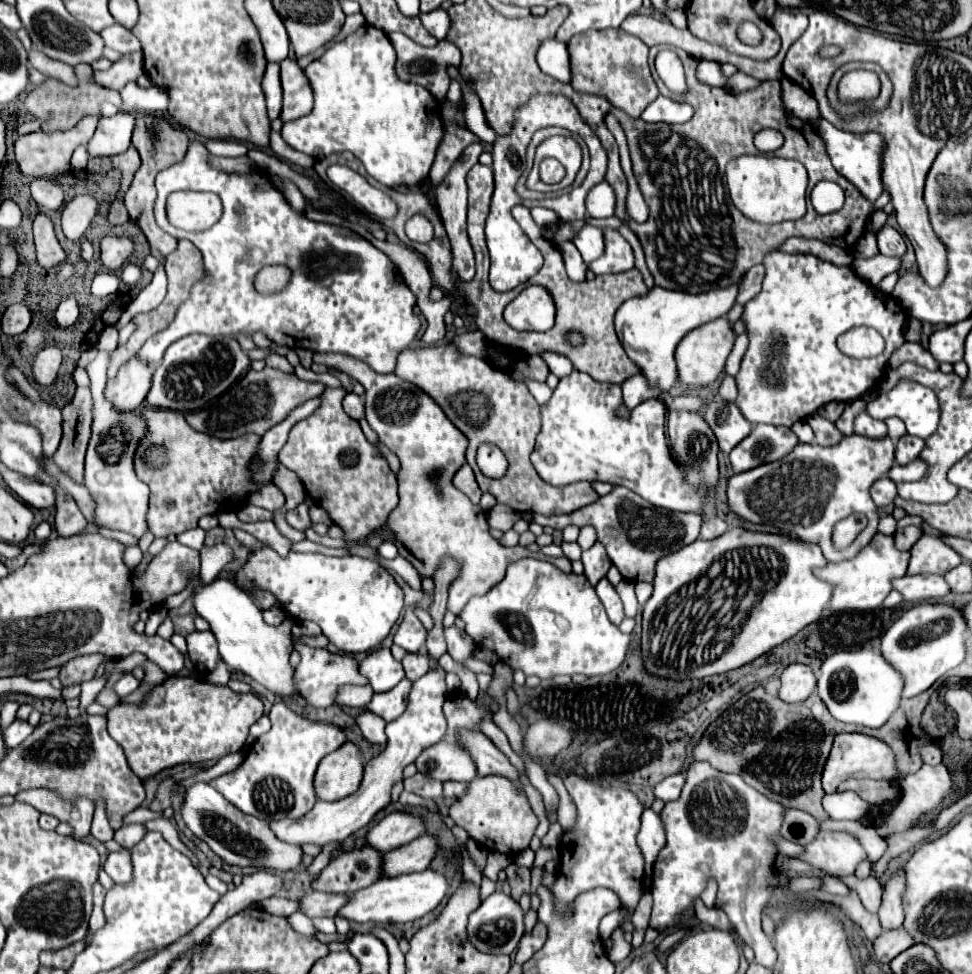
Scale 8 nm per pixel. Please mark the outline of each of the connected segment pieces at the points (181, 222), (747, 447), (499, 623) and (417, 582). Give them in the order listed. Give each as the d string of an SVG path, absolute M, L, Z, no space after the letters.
M175 192L167 198L167 220L187 232L211 228L223 214L221 200L215 194Z
M757 424L753 426L751 434L729 452L733 472L739 474L761 464L781 460L797 446L797 442L799 440L791 428Z
M521 558L507 568L505 578L487 594L471 598L459 616L467 624L467 634L479 648L493 650L501 662L511 666L511 670L523 670L525 676L551 680L559 674L573 676L577 672L585 676L609 674L625 660L631 636L621 634L619 628L609 622L603 604L597 600L595 588L591 584L587 586L587 582L589 580L585 576L563 574L545 560Z
M377 555L377 558L382 567L397 573L409 584L412 589L422 589L420 574L406 559L399 555L392 560L387 560L380 555Z

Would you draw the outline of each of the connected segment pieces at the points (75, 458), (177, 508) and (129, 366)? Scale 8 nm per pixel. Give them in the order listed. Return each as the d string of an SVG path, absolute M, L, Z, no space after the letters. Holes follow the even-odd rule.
M77 388L71 402L63 408L63 438L55 452L55 464L69 474L75 484L83 482L83 458L91 438L93 422L93 398L89 388Z
M141 408L141 416L147 426L147 436L137 446L135 474L151 490L147 524L157 538L197 528L197 520L207 514L237 512L245 506L247 496L259 490L249 470L249 464L259 448L259 434L219 440L215 436L195 432L185 422L185 416L175 410ZM151 446L155 446L153 454L161 456L163 464L147 462L147 458L151 458Z
M131 358L119 368L117 376L111 382L107 380L105 398L117 412L135 412L143 404L147 388L151 388L151 376L151 368L139 364L137 358Z

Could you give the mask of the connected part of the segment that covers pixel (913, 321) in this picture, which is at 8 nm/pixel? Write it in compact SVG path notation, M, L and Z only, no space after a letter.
M909 316L905 336L907 336L907 340L909 340L909 342L921 342L921 320L917 320L917 318L911 318L911 316Z

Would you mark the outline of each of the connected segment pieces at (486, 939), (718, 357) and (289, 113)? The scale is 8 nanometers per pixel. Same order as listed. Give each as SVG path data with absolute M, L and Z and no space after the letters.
M495 892L479 906L477 912L469 916L469 926L467 926L469 940L475 944L475 948L489 954L513 954L521 936L525 934L523 920L525 912L521 910L519 902L503 892Z
M719 318L707 324L701 324L699 328L693 328L689 334L683 336L675 350L675 362L677 362L677 378L681 384L687 386L707 386L711 384L725 368L725 360L733 348L733 330L727 318Z
M295 60L281 62L281 86L283 86L283 110L281 120L289 122L305 116L313 108L313 92Z

